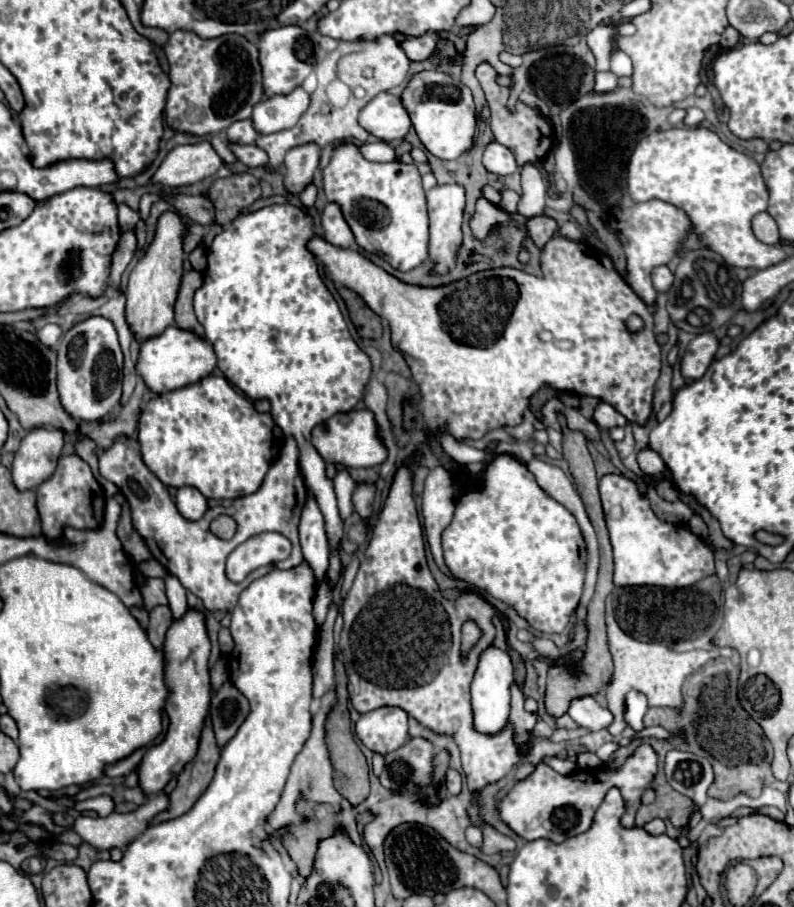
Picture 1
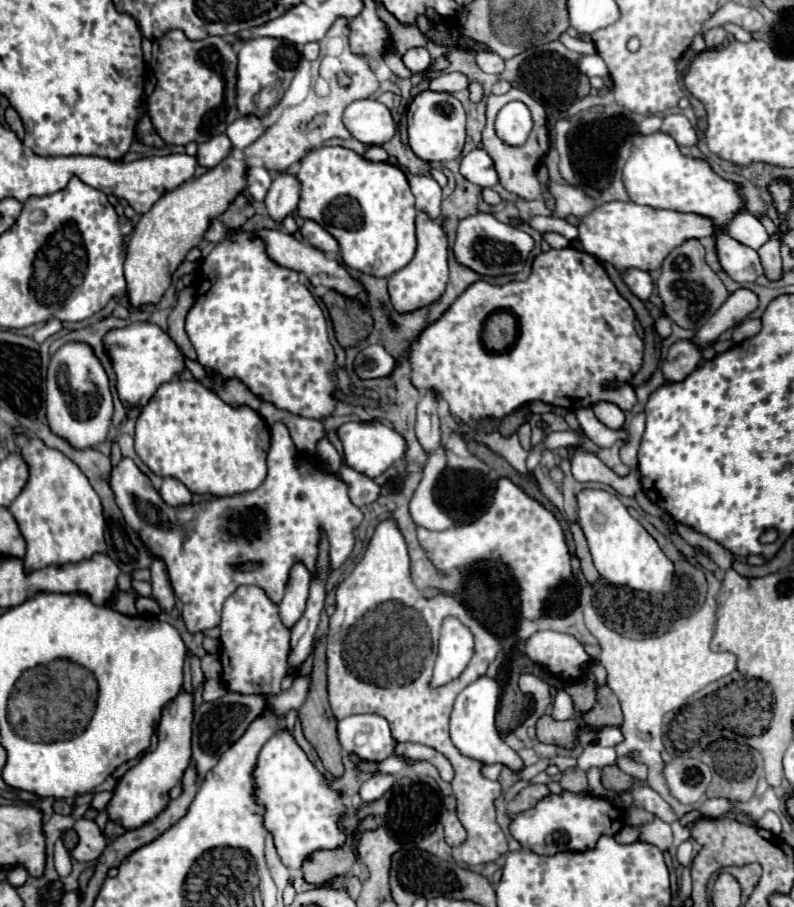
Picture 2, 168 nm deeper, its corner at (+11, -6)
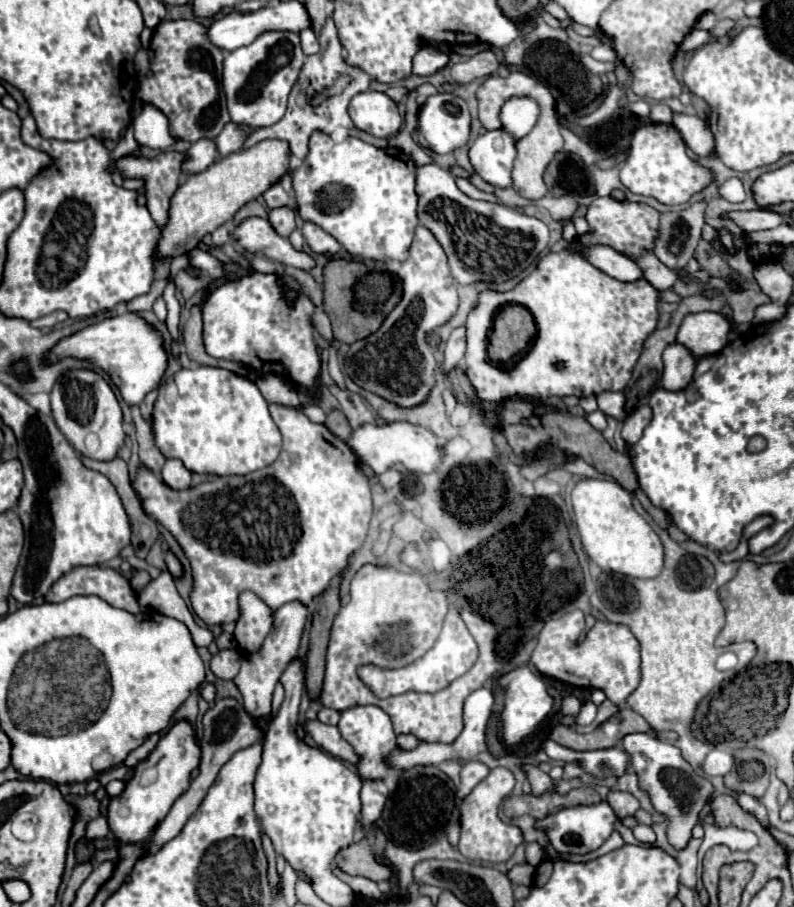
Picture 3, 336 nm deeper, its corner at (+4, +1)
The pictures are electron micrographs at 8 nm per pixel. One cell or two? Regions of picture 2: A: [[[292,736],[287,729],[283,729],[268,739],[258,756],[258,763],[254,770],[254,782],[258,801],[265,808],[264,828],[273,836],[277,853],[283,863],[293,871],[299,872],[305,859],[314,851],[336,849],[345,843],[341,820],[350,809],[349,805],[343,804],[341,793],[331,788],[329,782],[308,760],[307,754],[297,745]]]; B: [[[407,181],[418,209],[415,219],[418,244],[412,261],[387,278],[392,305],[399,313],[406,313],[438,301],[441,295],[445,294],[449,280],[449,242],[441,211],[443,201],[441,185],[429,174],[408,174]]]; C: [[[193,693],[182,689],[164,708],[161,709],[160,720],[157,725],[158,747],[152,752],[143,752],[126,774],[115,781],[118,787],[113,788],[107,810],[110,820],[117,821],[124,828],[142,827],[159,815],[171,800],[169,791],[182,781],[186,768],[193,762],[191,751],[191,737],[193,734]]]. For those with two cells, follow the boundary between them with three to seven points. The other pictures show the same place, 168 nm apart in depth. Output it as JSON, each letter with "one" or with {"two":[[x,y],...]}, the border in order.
{"A":"one","B":{"two":[[418,210],[424,210],[433,218],[443,217]]},"C":"one"}

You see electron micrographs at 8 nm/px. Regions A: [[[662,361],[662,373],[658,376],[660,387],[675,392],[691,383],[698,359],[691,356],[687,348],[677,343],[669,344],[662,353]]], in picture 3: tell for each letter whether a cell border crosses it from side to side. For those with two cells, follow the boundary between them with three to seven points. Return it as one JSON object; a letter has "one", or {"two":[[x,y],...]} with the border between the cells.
{"A":"one"}

